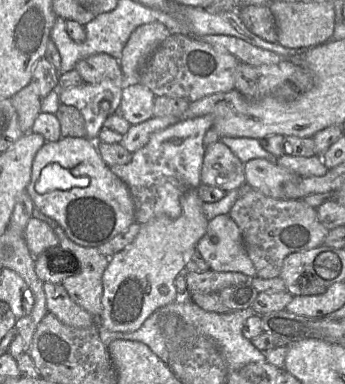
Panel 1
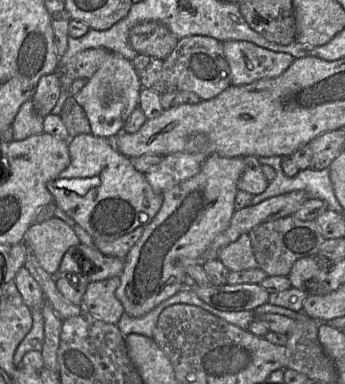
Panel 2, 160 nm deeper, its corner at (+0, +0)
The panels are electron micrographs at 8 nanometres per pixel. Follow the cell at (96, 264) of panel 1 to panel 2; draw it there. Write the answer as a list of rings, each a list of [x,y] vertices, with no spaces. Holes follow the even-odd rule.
[[[119,277],[89,283],[81,302],[84,312],[106,323],[117,325],[125,312],[115,295],[119,284]]]

